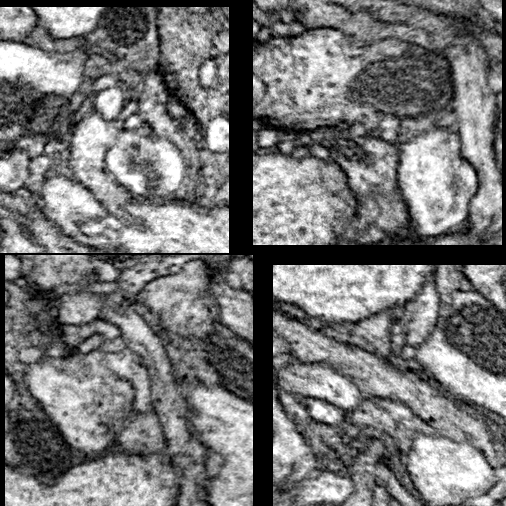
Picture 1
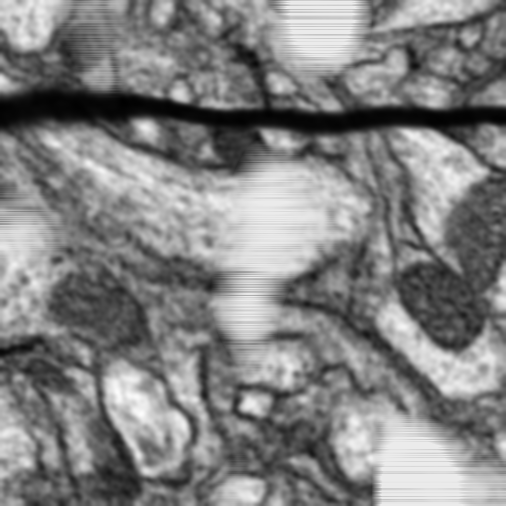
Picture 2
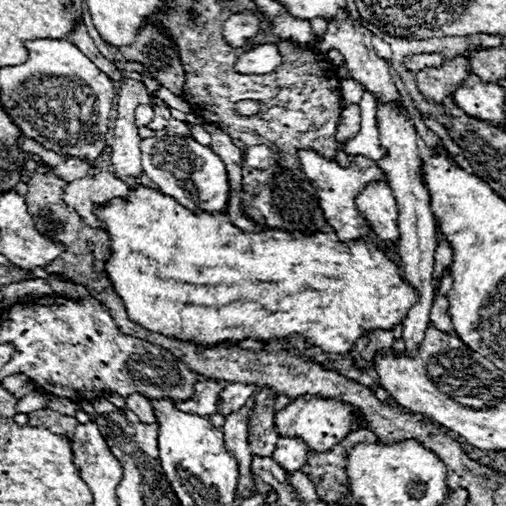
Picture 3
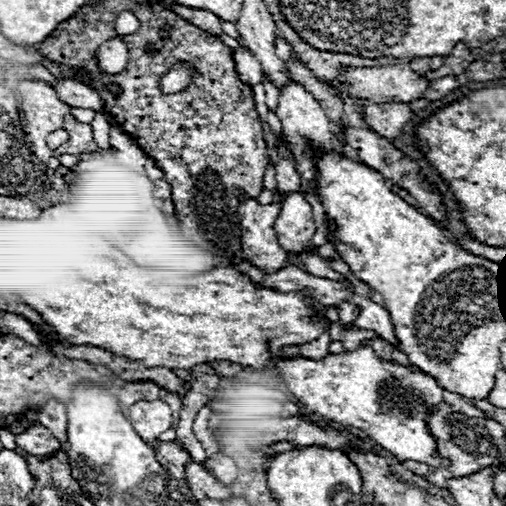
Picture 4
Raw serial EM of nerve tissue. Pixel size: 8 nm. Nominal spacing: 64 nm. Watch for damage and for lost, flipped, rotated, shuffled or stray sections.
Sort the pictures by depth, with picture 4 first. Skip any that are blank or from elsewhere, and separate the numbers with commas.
4, 3, 2, 1

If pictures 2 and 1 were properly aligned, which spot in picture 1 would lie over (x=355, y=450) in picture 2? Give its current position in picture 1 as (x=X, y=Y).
(x=429, y=470)

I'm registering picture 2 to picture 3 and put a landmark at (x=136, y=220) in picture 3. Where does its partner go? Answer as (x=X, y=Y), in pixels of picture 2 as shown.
(x=63, y=134)

